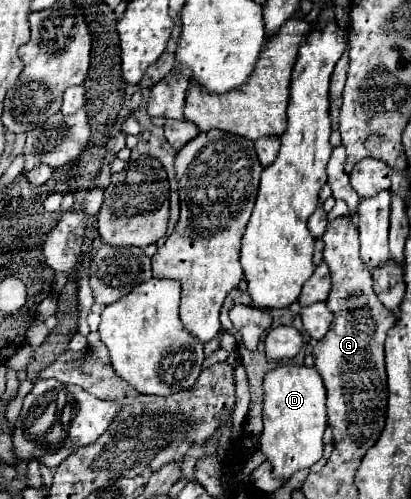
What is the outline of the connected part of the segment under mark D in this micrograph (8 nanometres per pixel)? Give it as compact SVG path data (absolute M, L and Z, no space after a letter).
M282 364L268 370L264 376L262 400L264 432L260 438L260 452L268 456L272 474L288 480L298 470L312 468L322 458L322 436L326 430L326 388L314 366Z

